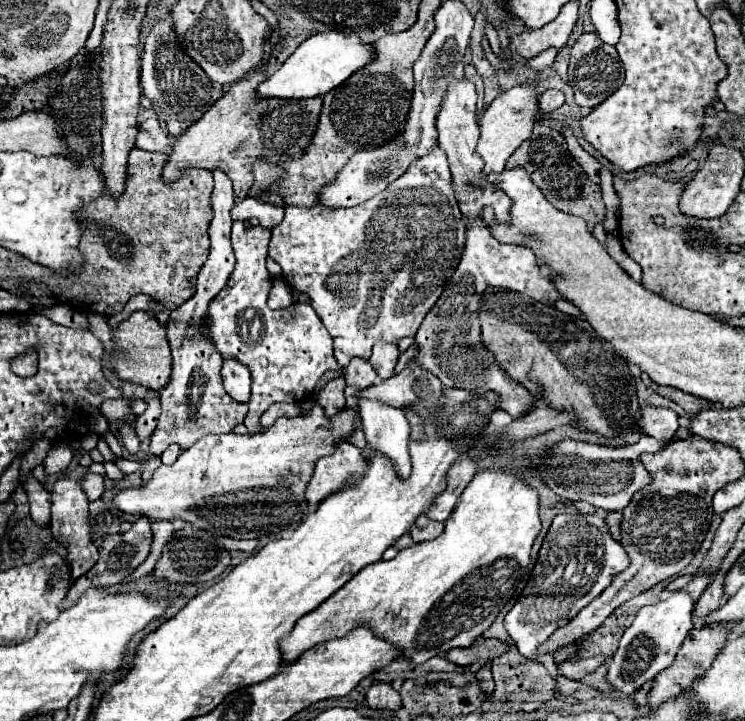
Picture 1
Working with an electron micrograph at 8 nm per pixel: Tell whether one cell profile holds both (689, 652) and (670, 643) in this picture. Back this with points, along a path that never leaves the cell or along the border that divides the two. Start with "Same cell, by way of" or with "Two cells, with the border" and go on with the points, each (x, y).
Two cells, with the border (649, 685), (664, 669), (674, 664), (676, 655), (686, 640), (686, 635), (694, 627)

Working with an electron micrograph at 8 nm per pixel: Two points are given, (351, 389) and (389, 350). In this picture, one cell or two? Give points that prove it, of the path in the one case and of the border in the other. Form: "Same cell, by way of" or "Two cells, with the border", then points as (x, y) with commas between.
Two cells, with the border (369, 361), (370, 365), (372, 365), (372, 367), (376, 370), (377, 376), (379, 376), (380, 381)

